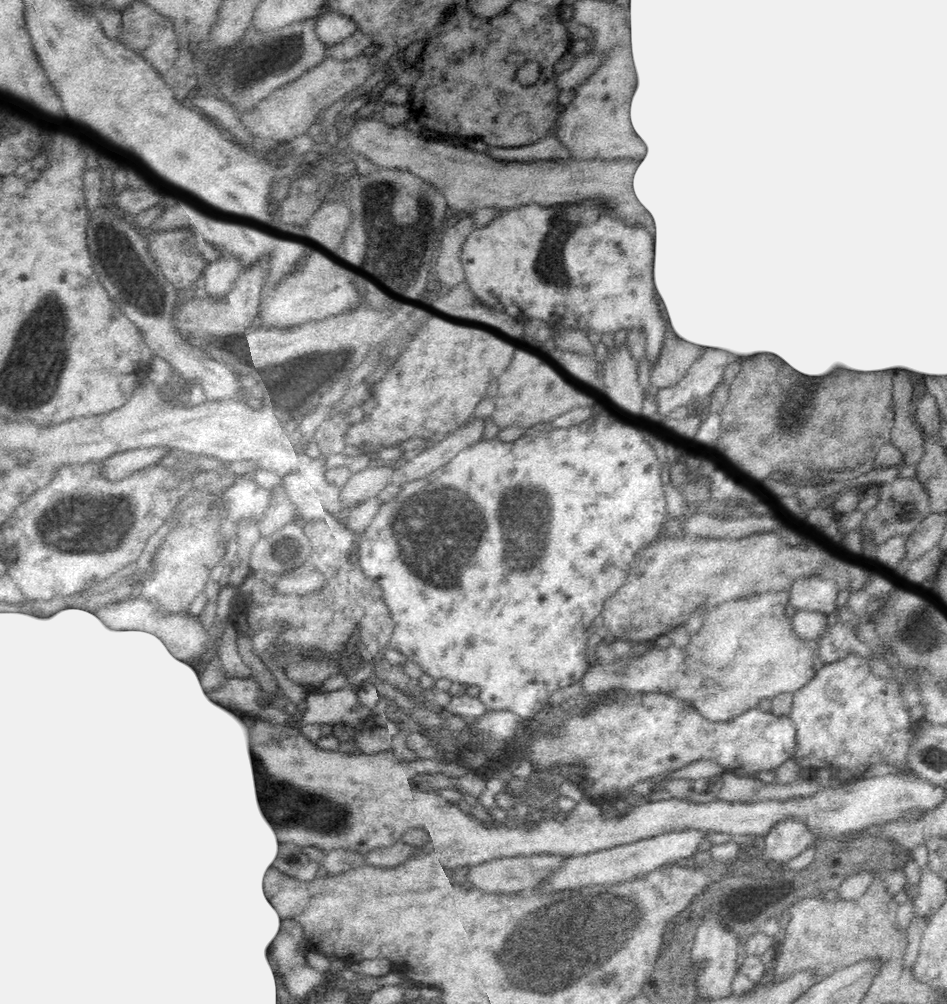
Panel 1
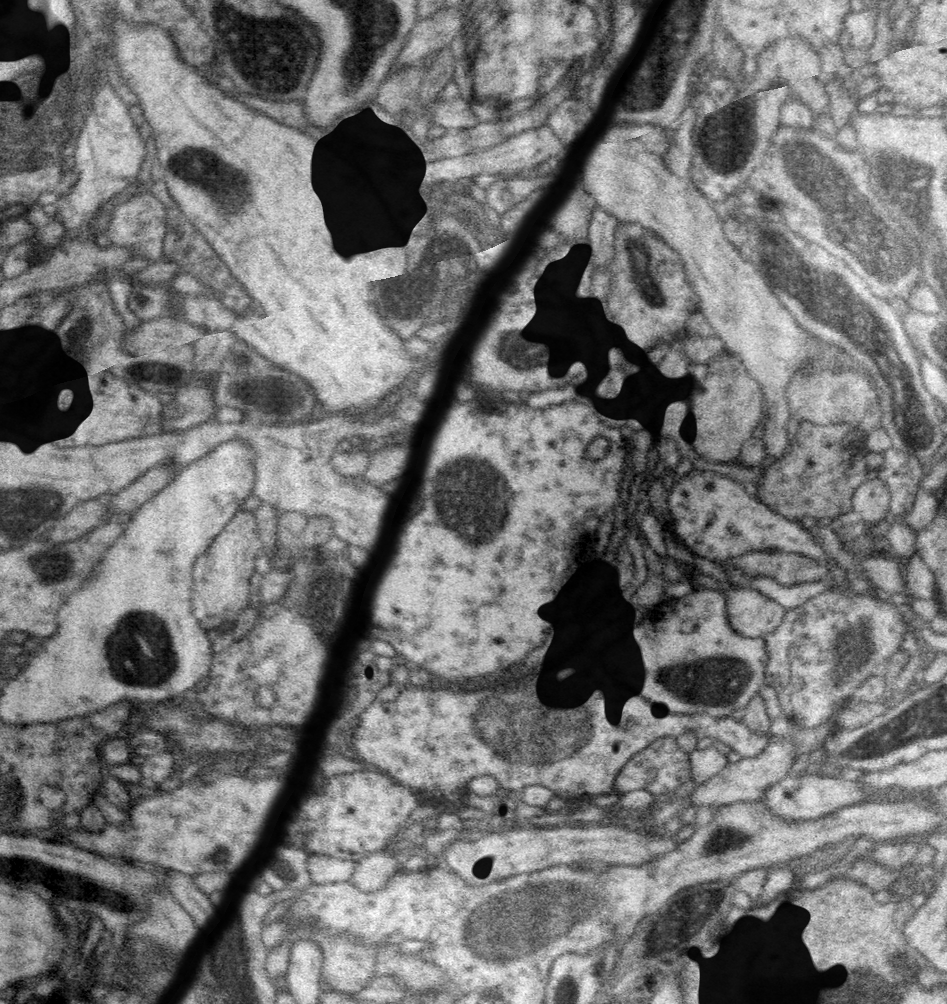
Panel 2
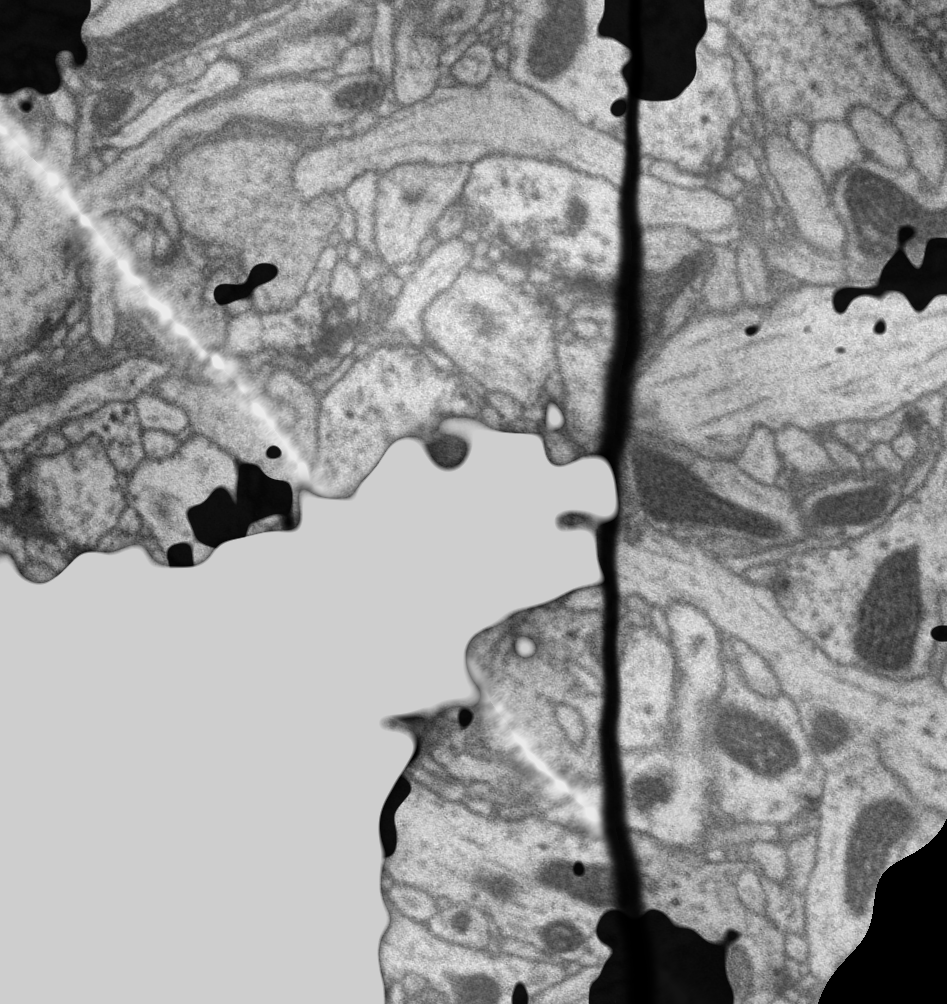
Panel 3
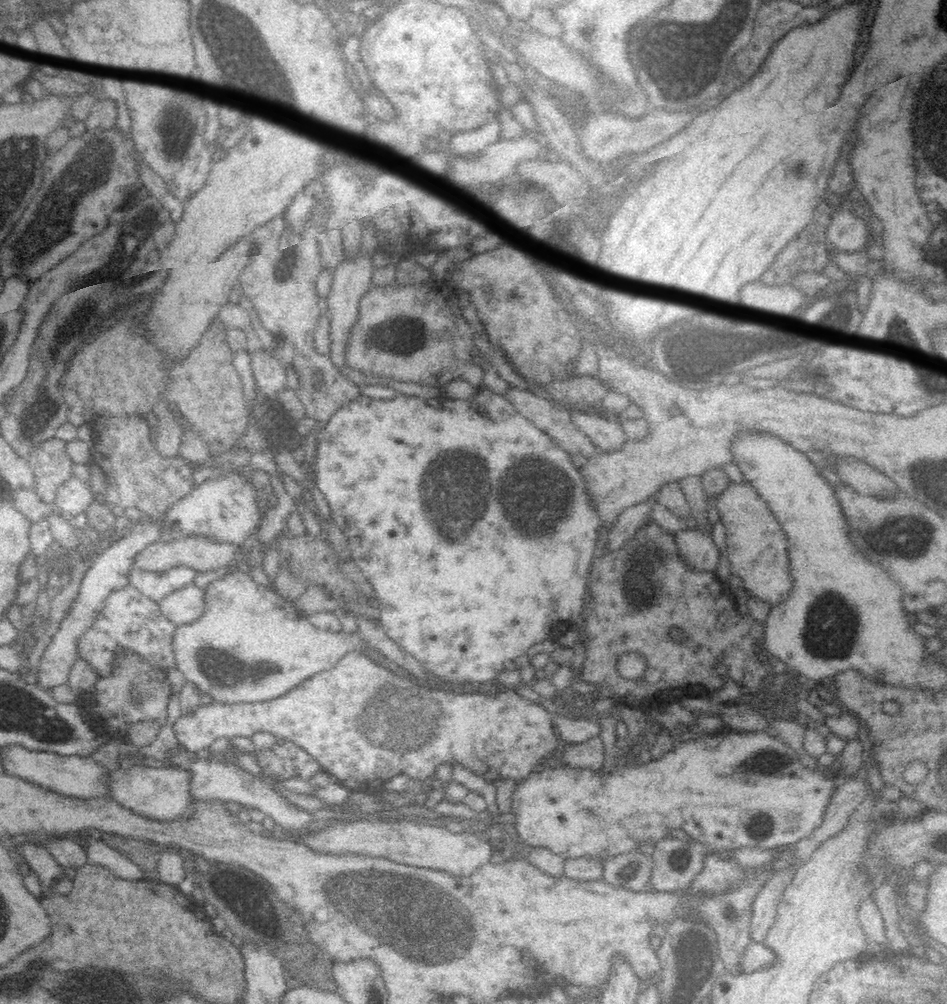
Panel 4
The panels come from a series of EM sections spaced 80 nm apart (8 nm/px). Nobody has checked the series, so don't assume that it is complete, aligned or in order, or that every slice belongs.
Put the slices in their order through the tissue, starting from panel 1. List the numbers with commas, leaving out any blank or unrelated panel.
1, 3, 4, 2

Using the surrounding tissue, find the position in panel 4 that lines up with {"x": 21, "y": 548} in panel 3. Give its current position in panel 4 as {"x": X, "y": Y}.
{"x": 115, "y": 771}

